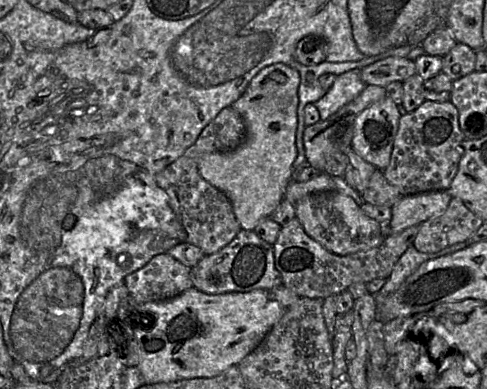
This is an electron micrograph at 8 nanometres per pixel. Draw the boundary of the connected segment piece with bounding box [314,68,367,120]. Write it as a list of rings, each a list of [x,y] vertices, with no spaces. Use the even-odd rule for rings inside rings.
[[[360,68],[338,75],[325,95],[314,103],[319,111],[320,120],[329,118],[341,107],[354,100],[366,85],[361,78]]]

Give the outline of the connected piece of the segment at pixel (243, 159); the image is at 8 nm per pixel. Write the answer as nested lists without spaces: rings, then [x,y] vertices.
[[[274,63],[260,70],[245,92],[231,105],[245,122],[247,136],[244,143],[231,152],[205,153],[198,158],[200,175],[229,198],[243,230],[252,231],[264,218],[271,217],[283,200],[287,185],[293,180],[294,161],[298,153],[296,130],[300,80],[299,72],[283,63]]]

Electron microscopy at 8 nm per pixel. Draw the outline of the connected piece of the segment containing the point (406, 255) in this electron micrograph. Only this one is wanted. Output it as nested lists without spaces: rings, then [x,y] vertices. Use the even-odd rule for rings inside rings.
[[[466,241],[459,242],[435,253],[423,253],[410,245],[394,265],[391,274],[386,278],[384,286],[374,295],[377,307],[386,297],[397,291],[405,279],[415,272],[422,263],[442,254],[464,249],[466,248],[466,243]]]

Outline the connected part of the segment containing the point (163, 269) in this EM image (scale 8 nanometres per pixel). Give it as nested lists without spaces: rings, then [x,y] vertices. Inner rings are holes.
[[[167,253],[154,256],[145,266],[127,275],[123,282],[138,303],[164,301],[192,287],[191,268]]]

